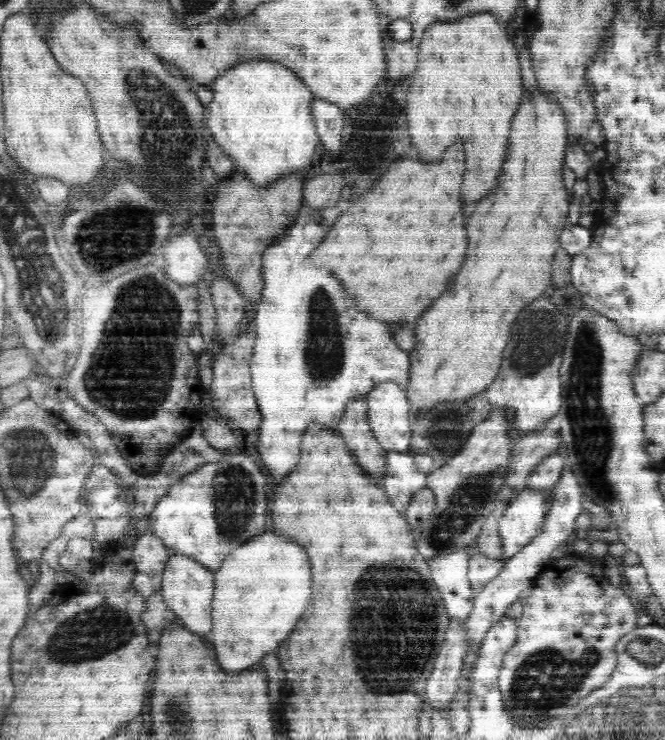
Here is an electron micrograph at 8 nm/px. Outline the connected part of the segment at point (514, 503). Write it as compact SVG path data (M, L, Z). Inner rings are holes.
M528 488L519 491L511 500L504 512L498 515L499 536L504 548L500 560L508 561L543 532L544 518L552 500L552 491L534 491Z

